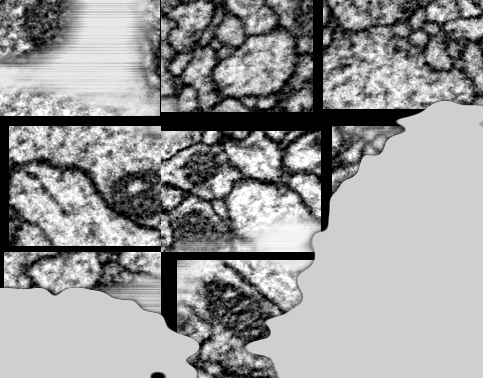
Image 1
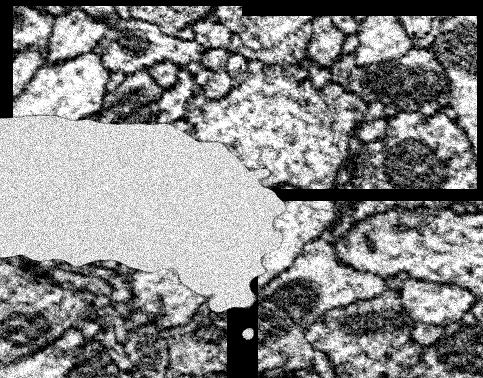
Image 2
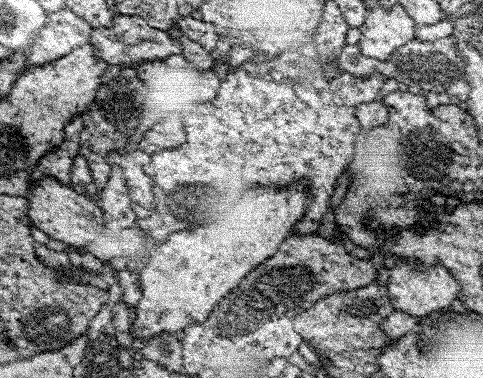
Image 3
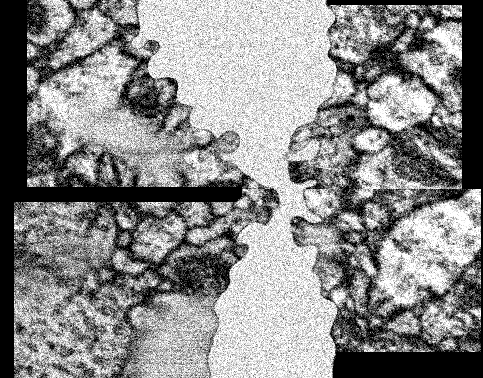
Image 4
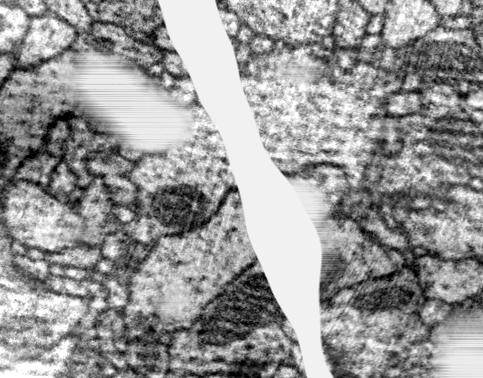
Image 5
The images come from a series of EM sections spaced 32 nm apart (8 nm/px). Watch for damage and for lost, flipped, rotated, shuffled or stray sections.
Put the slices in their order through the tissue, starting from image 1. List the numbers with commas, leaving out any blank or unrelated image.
1, 2, 5, 3, 4

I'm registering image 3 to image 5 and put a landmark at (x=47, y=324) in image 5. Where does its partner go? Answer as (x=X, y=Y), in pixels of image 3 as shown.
(x=67, y=316)

